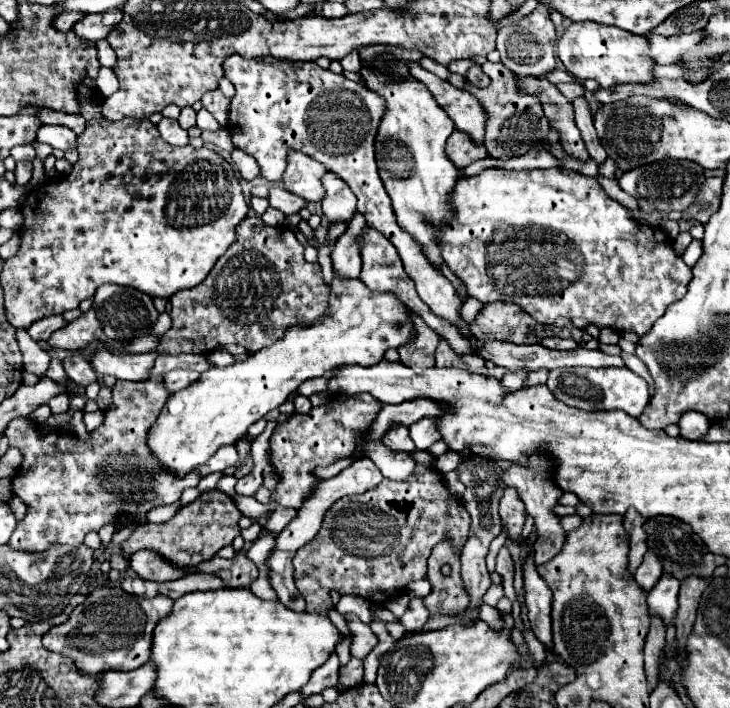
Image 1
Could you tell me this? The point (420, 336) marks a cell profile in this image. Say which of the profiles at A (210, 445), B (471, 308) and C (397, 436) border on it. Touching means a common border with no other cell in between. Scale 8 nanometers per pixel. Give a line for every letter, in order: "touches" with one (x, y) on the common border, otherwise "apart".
A: touches (412, 331)
B: apart
C: apart

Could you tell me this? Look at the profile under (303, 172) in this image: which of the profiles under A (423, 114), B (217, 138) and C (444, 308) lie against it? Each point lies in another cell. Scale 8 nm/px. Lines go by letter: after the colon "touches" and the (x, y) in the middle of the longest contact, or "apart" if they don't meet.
A: apart
B: apart
C: touches (306, 155)

